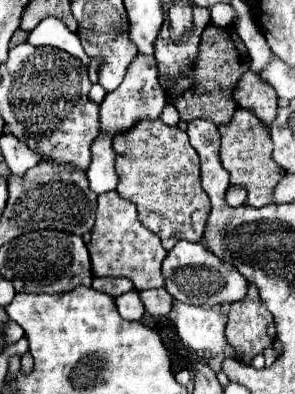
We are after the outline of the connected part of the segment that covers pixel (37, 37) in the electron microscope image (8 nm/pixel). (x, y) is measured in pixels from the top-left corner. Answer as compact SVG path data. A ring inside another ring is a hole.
M44 18L30 34L28 42L34 46L52 46L58 50L68 52L70 56L78 58L84 66L90 66L90 56L80 46L80 40L74 32L70 32L62 20L58 18Z

